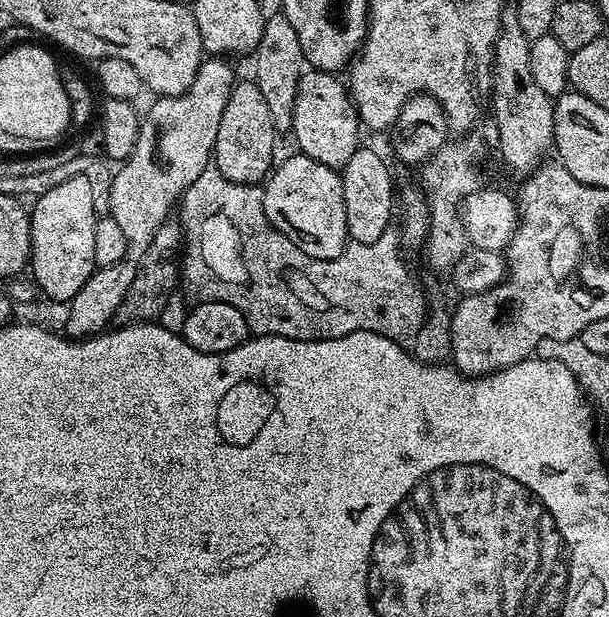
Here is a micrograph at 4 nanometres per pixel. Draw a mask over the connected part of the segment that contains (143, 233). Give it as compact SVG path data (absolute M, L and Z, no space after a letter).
M208 55L201 61L198 67L198 75L194 79L194 83L182 95L174 95L173 97L155 98L156 102L149 107L148 113L143 114L140 122L140 130L138 131L138 143L134 143L134 151L130 156L122 162L119 166L120 169L116 173L116 178L112 181L112 190L108 193L108 209L107 212L114 219L114 223L118 223L118 227L122 227L122 232L126 234L126 255L122 255L122 259L118 259L118 263L110 263L109 265L101 265L90 275L90 279L86 279L86 283L82 283L78 295L74 295L71 301L68 302L70 317L64 325L63 332L68 334L74 339L83 339L91 337L97 333L103 333L113 324L118 307L122 303L122 299L126 299L126 291L130 291L130 283L134 283L134 275L138 275L138 263L142 263L142 255L146 255L146 247L150 247L150 239L154 235L154 231L158 231L158 227L162 227L164 221L169 220L171 211L173 212L174 206L183 198L184 192L190 187L190 183L194 183L194 179L198 179L202 175L204 169L209 168L210 162L214 157L214 150L216 148L216 140L218 139L218 123L222 123L222 111L226 111L226 99L230 99L230 91L233 85L238 80L238 74L232 70L231 60L225 59L220 55Z

